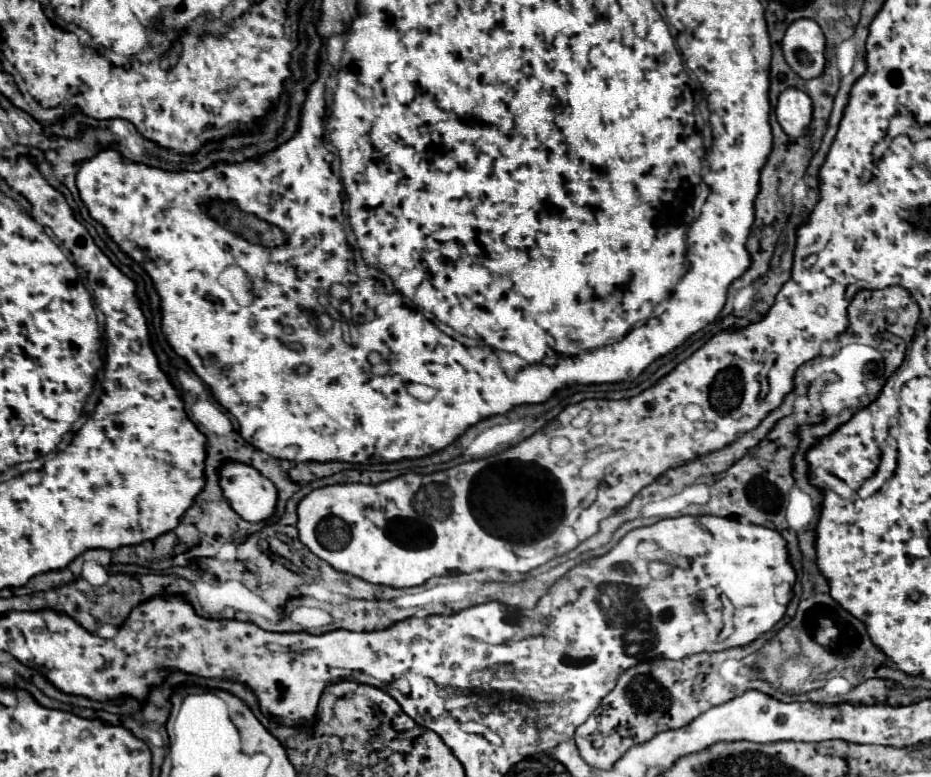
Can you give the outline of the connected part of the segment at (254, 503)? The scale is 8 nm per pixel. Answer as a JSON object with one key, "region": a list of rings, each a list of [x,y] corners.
{"region":[[[225,461],[219,469],[219,487],[233,511],[245,521],[265,521],[275,511],[275,485],[245,463]]]}

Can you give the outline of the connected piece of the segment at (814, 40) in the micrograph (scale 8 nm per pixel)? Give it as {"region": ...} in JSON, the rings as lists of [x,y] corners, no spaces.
{"region":[[[813,19],[793,21],[785,31],[781,47],[787,65],[801,79],[821,75],[825,65],[825,37]]]}

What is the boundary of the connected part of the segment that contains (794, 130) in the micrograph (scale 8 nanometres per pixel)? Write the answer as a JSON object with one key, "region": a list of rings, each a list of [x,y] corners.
{"region":[[[789,87],[785,89],[775,107],[775,115],[779,125],[789,137],[801,137],[807,133],[807,127],[811,123],[811,99],[801,89]]]}

